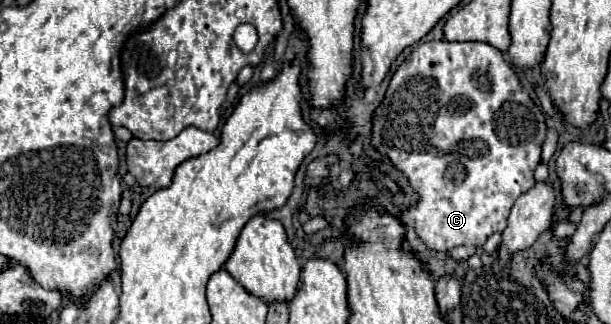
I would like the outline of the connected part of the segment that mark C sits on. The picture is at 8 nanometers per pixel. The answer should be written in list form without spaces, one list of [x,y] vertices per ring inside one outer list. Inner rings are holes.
[[[430,40],[430,42],[420,42],[412,48],[410,56],[400,64],[400,68],[392,74],[392,80],[388,84],[386,96],[382,100],[382,104],[374,110],[372,114],[372,134],[370,134],[370,146],[374,150],[378,150],[380,154],[384,154],[386,158],[390,158],[390,162],[402,172],[402,176],[408,180],[410,188],[414,190],[414,194],[418,194],[418,202],[408,206],[406,210],[402,210],[398,214],[398,218],[412,226],[416,230],[416,234],[424,240],[424,244],[430,250],[436,252],[450,252],[456,246],[476,246],[480,248],[492,234],[502,232],[506,228],[510,210],[516,202],[518,196],[522,196],[524,192],[528,192],[536,182],[534,182],[534,170],[540,164],[540,152],[542,152],[542,144],[546,138],[546,122],[544,122],[544,114],[542,110],[534,104],[534,100],[530,98],[530,94],[522,88],[518,74],[514,72],[514,68],[508,64],[506,56],[486,44],[486,42],[448,42],[448,40]],[[496,112],[498,116],[502,116],[502,120],[498,122],[498,134],[496,134]]]

